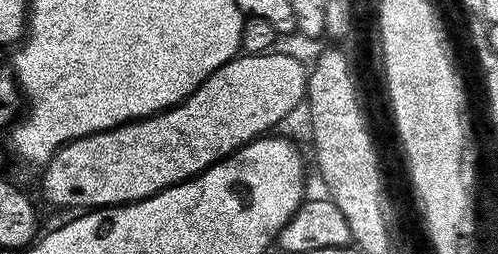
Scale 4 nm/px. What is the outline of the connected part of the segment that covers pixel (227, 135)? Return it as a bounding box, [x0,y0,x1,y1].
[41,49,307,209]

